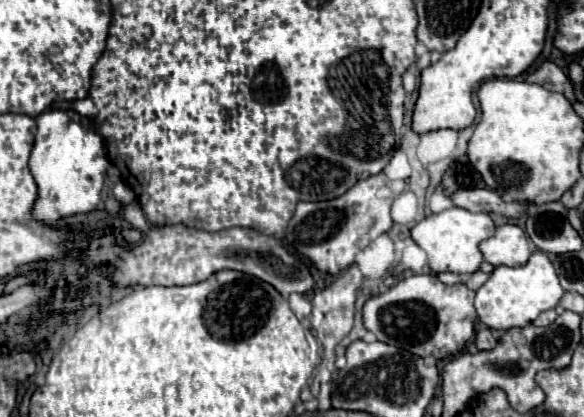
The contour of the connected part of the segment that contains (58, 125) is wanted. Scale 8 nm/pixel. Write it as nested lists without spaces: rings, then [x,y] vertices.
[[[50,110],[42,112],[36,122],[38,132],[30,156],[30,172],[38,184],[34,218],[52,224],[74,214],[88,214],[96,210],[110,162],[106,158],[104,140],[92,120],[86,120],[86,116],[80,116],[74,110]]]

